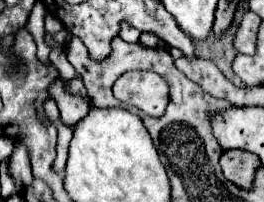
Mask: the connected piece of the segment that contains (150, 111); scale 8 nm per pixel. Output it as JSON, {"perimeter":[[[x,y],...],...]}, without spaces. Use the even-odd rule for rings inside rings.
{"perimeter":[[[127,71],[115,81],[113,93],[119,101],[135,105],[139,111],[151,117],[161,117],[169,103],[169,87],[165,79],[151,71]]]}

